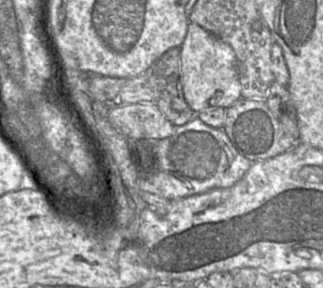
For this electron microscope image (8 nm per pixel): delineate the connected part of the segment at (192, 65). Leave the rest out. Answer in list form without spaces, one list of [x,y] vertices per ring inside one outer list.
[[[190,23],[179,49],[182,91],[195,114],[208,108],[228,108],[242,98],[236,55],[227,43],[199,25]]]

